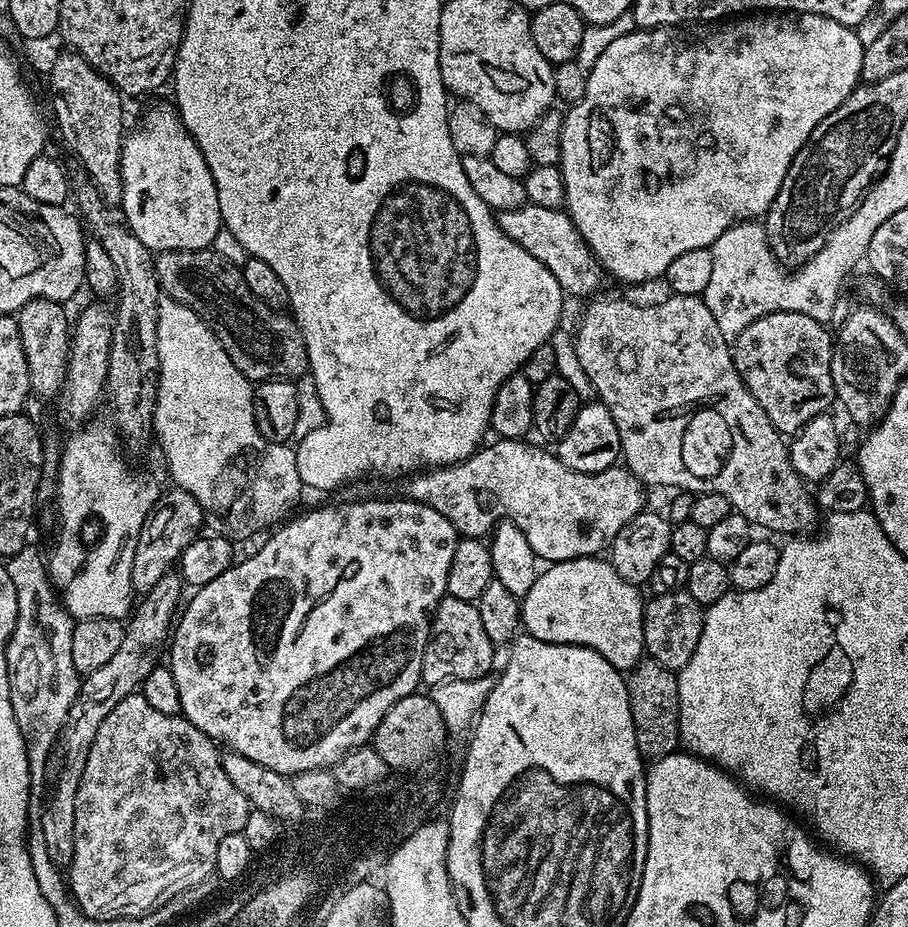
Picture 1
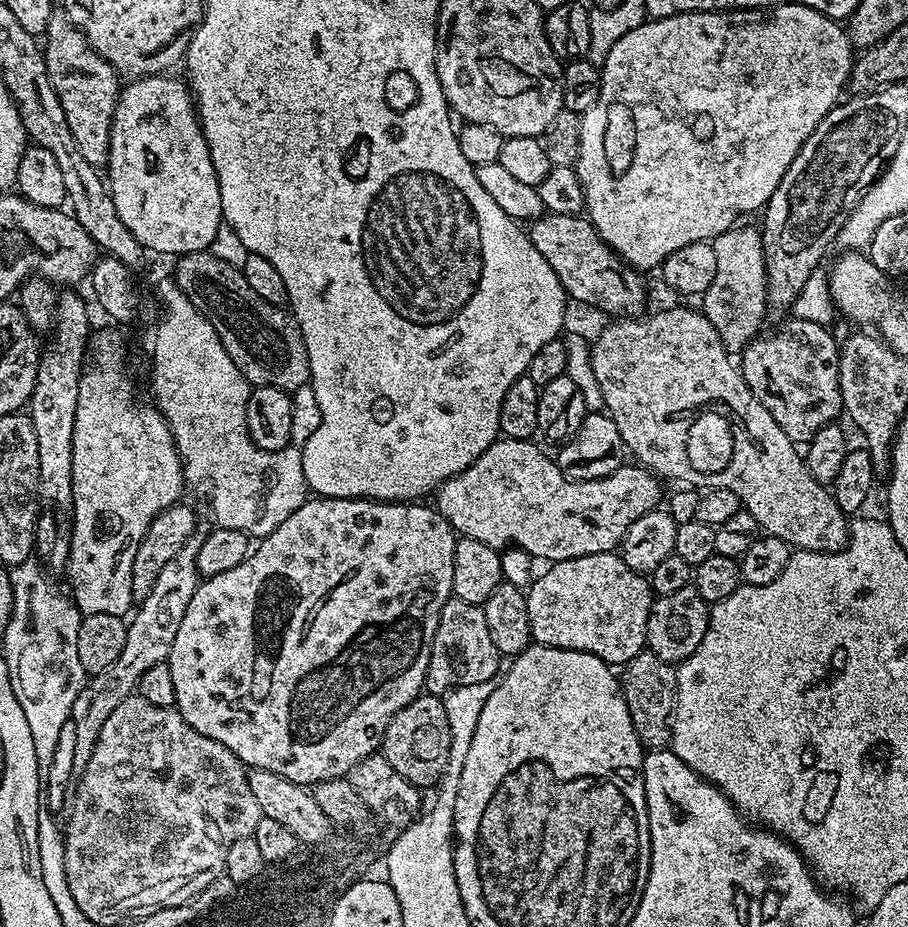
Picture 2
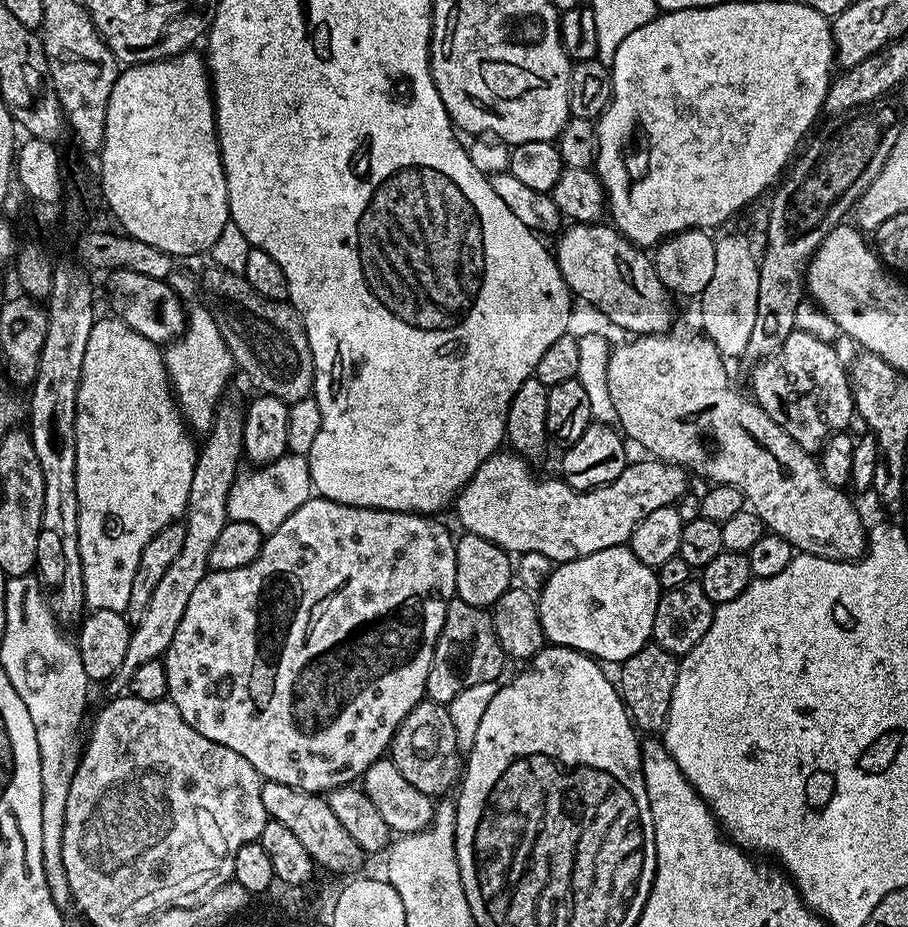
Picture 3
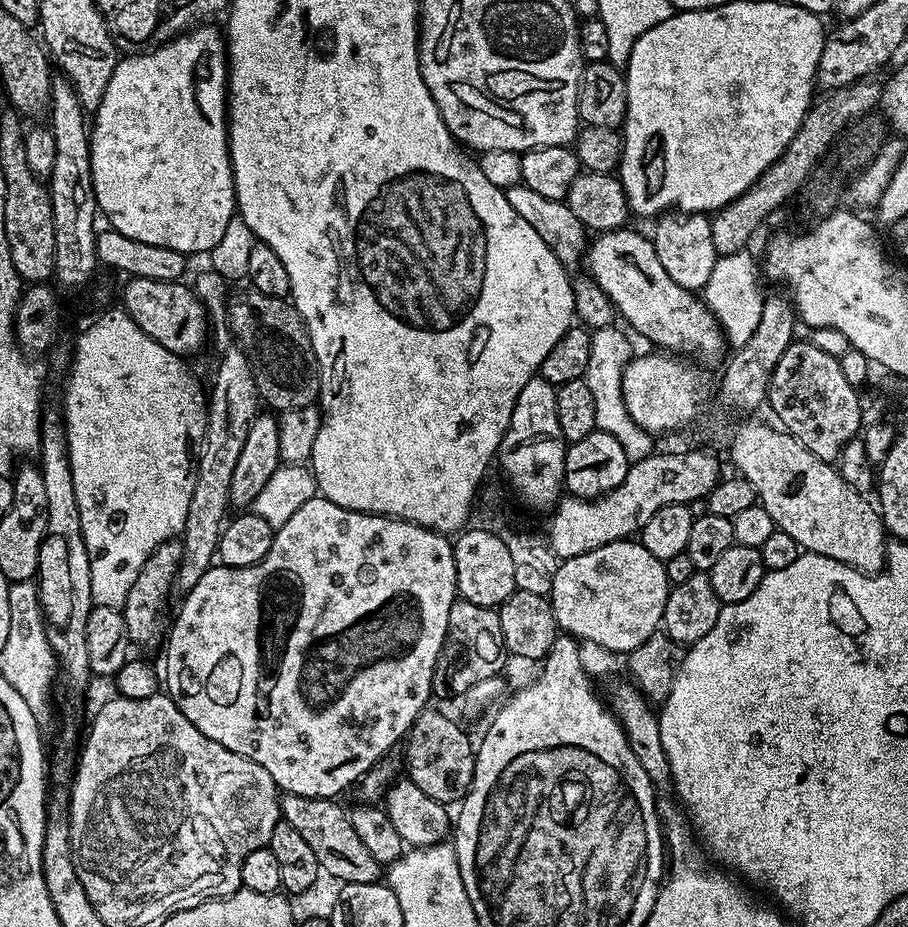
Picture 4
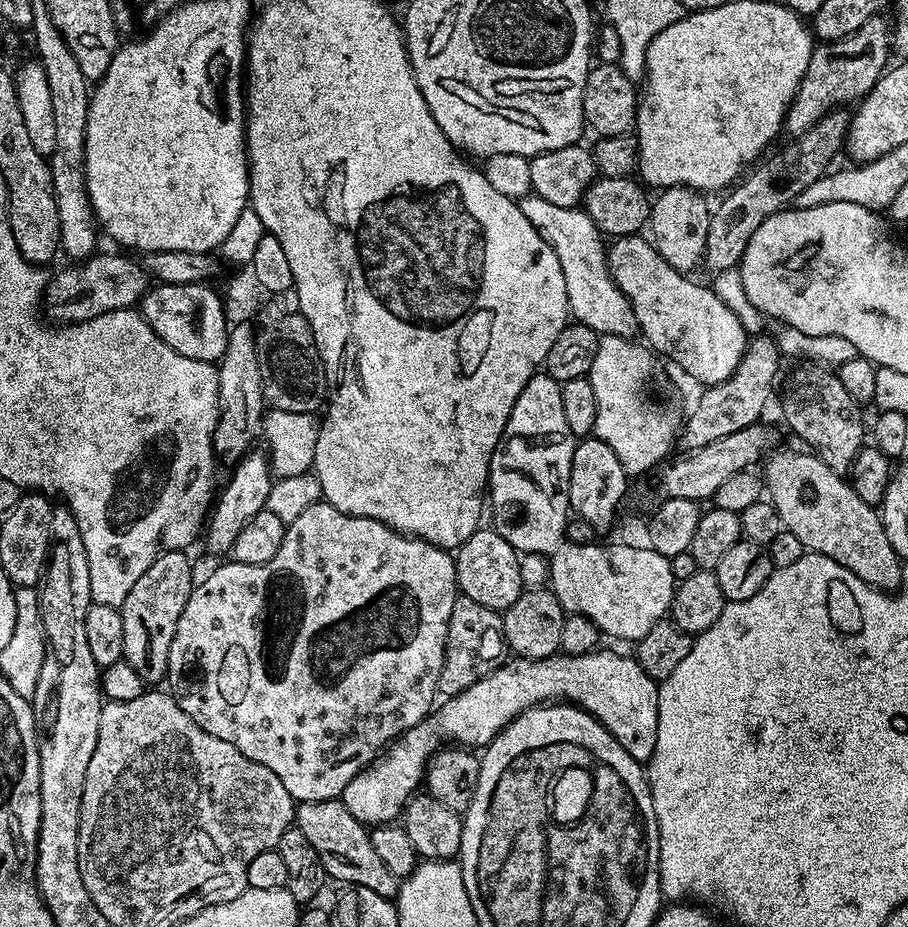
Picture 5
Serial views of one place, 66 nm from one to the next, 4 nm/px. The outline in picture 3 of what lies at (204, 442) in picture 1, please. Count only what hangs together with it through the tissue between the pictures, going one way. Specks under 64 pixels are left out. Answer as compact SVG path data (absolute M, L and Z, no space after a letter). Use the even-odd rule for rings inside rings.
M176 270L170 277L170 283L181 300L187 302L188 326L177 340L173 340L163 349L166 379L172 386L175 403L180 405L184 423L193 433L207 434L212 429L212 420L216 416L218 405L225 399L224 391L228 388L228 379L234 373L232 355L222 338L212 309L197 299L197 281ZM286 454L269 464L259 465L256 472L241 471L232 483L228 498L229 521L248 522L258 526L258 530L267 534L278 530L298 506L313 499L314 489L310 478L310 466L307 455Z

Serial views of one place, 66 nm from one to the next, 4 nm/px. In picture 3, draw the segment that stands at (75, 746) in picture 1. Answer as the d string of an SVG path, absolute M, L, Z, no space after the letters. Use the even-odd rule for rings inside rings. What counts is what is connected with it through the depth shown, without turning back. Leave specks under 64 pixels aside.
M221 403L217 407L212 429L203 439L204 448L202 444L196 458L194 478L188 483L188 507L182 520L186 530L186 542L178 558L170 562L166 574L162 574L154 594L150 594L148 608L139 613L137 620L140 621L135 621L130 647L126 650L122 666L116 671L115 683L127 685L138 666L163 657L174 638L174 630L178 630L178 622L182 622L182 614L186 614L186 606L194 595L198 582L202 582L202 578L210 571L210 552L218 534L222 533L229 522L228 498L240 468L238 462L242 460L244 453L244 413L241 405L228 403Z

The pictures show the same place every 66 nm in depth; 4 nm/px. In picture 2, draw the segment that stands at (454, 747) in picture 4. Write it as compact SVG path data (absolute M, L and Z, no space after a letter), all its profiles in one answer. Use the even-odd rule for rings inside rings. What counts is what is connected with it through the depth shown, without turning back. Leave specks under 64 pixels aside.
M421 694L413 698L394 718L390 718L390 726L386 726L384 743L382 745L382 755L402 778L409 780L414 787L421 790L431 789L440 783L440 776L446 770L446 758L450 758L450 722L446 718L446 706L439 696Z

